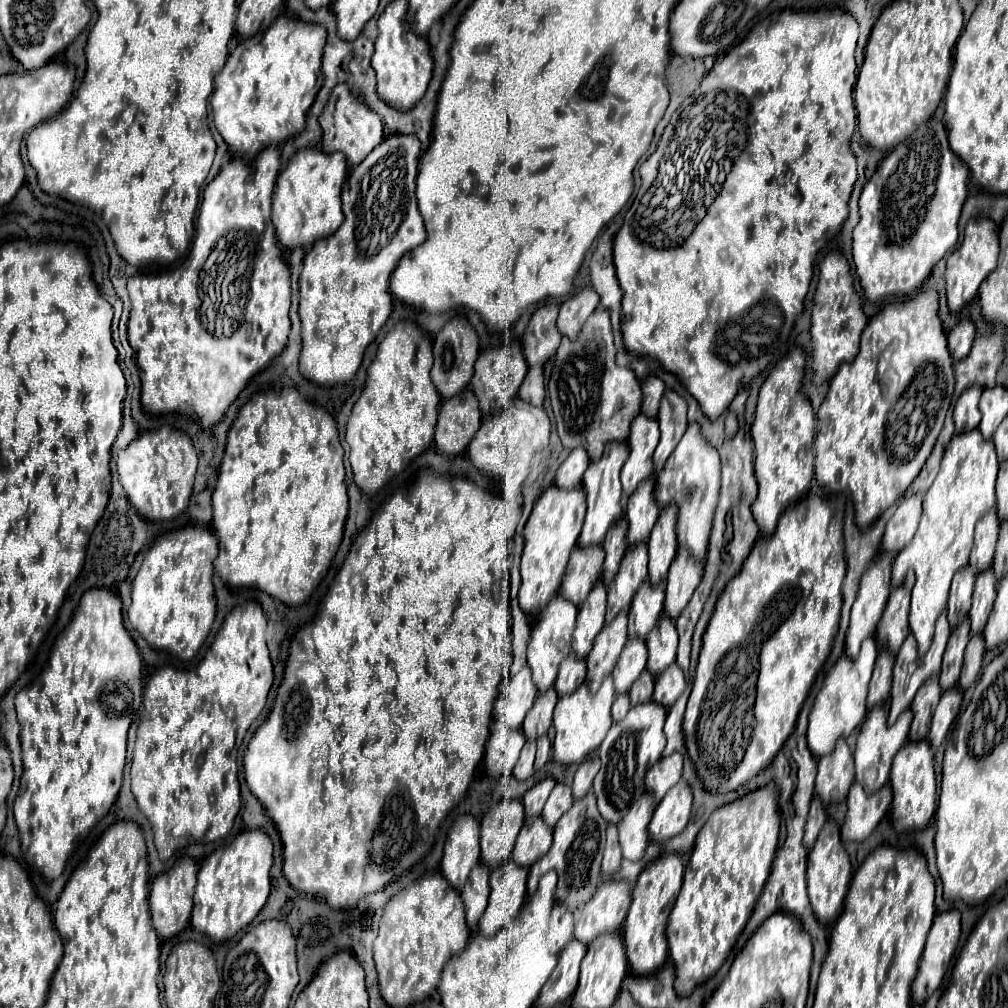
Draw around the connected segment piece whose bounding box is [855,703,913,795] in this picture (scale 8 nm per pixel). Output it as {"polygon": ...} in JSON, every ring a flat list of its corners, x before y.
{"polygon":[[887,703,867,715,867,721,861,727,857,747,855,747,855,779,857,779,857,783,863,783,863,789,867,791,867,795,873,795,879,787,883,787,889,781,891,761,893,761,895,753,907,743,911,719,913,719,913,713,903,711,903,715,897,719,897,723,893,727,887,727]]}

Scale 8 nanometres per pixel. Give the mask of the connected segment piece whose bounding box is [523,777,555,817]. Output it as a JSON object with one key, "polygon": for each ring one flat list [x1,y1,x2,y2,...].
{"polygon":[[545,777,541,783,537,783,531,791,523,795,523,805,525,805,525,817,537,817,543,811,543,805,547,803,547,797,551,789,555,787,555,781,551,777]]}

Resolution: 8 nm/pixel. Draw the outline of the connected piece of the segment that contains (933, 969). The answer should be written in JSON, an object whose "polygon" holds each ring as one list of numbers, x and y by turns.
{"polygon":[[957,909,939,913,935,917,927,937,925,951,919,961,919,971,911,983,911,995,917,1003,925,1003,925,999,943,983,943,977,955,955,959,935,961,913]]}

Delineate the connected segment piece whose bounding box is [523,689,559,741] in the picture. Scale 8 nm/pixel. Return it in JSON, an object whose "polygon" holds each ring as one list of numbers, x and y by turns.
{"polygon":[[555,689,547,691,547,695,537,695,535,705,531,707,531,711,527,713,525,723,523,723,523,731,529,741,535,741,537,737,547,733,547,729,551,727,551,721,553,721,553,709,557,705,557,699,559,697,557,697]]}

